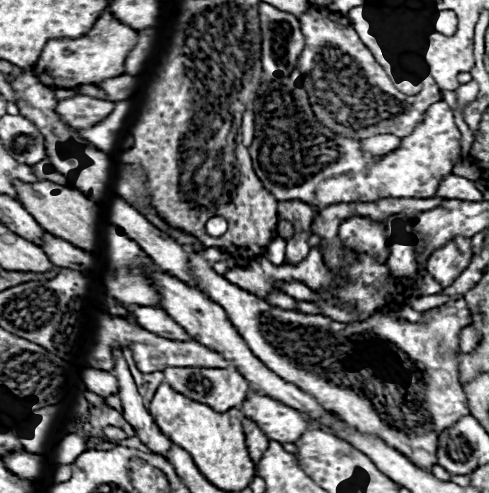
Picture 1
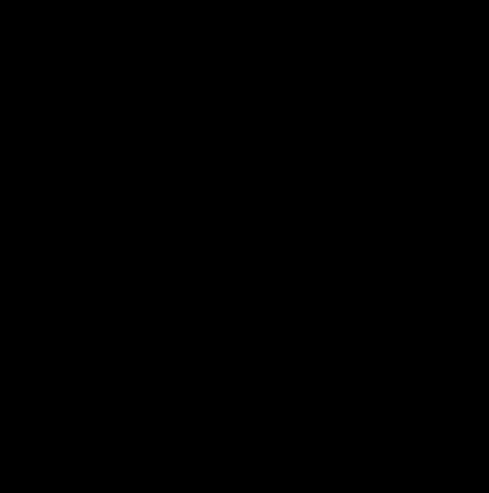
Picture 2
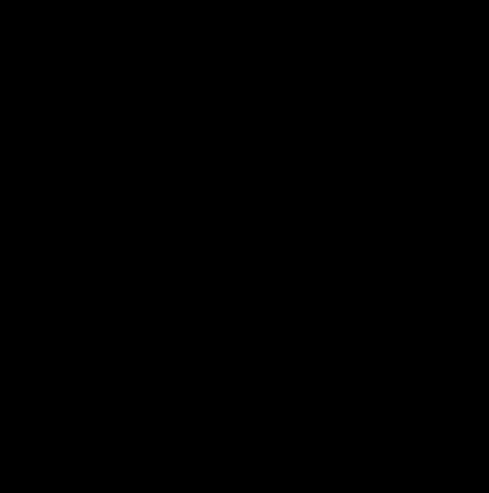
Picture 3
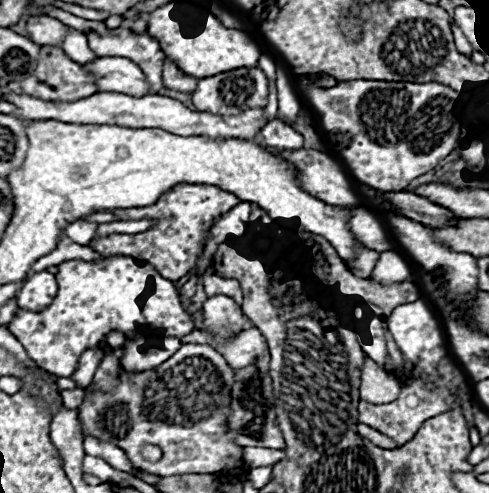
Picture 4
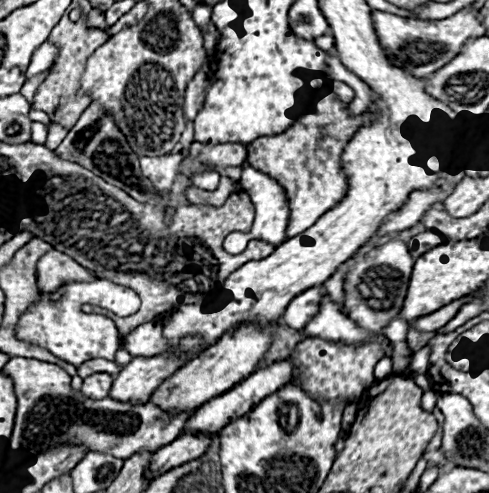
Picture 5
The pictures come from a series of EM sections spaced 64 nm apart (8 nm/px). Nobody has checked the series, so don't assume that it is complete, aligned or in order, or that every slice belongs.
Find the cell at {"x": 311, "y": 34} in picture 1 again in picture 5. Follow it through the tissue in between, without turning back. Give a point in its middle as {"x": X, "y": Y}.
{"x": 141, "y": 74}

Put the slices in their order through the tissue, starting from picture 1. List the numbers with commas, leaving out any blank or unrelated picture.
1, 4, 5

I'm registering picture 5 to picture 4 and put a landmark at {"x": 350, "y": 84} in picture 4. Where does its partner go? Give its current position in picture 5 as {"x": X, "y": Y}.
{"x": 330, "y": 457}

